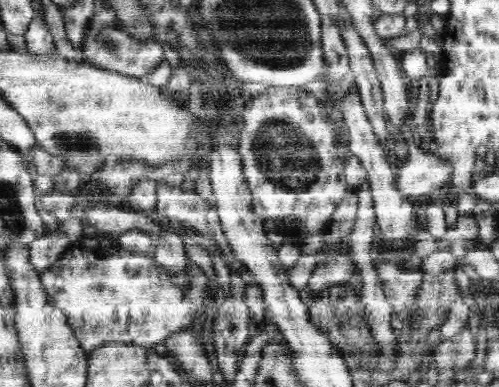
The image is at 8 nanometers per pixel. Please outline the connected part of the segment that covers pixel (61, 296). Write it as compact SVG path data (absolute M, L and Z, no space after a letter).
M81 239L81 241L70 243L59 261L40 274L40 283L43 284L43 289L51 303L64 313L82 349L91 353L106 344L151 347L191 327L195 323L197 311L203 311L203 307L209 305L209 301L205 301L209 295L209 289L207 289L207 279L199 267L189 265L187 273L189 273L187 275L189 281L183 289L180 289L176 283L173 285L173 281L145 255L121 251L115 241Z

